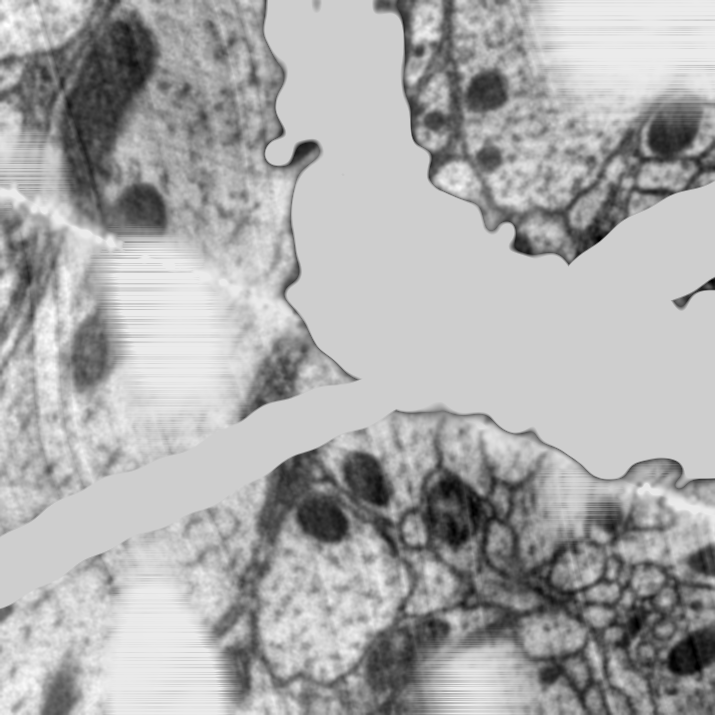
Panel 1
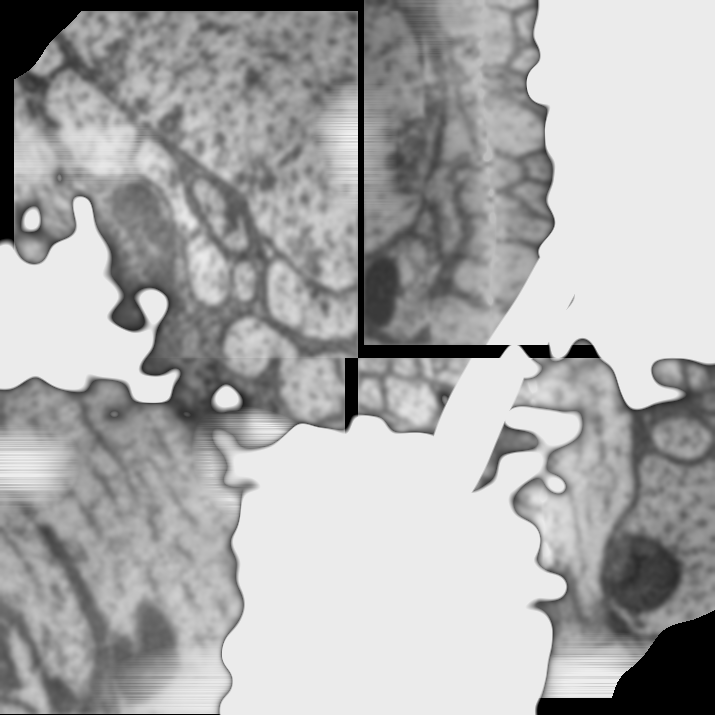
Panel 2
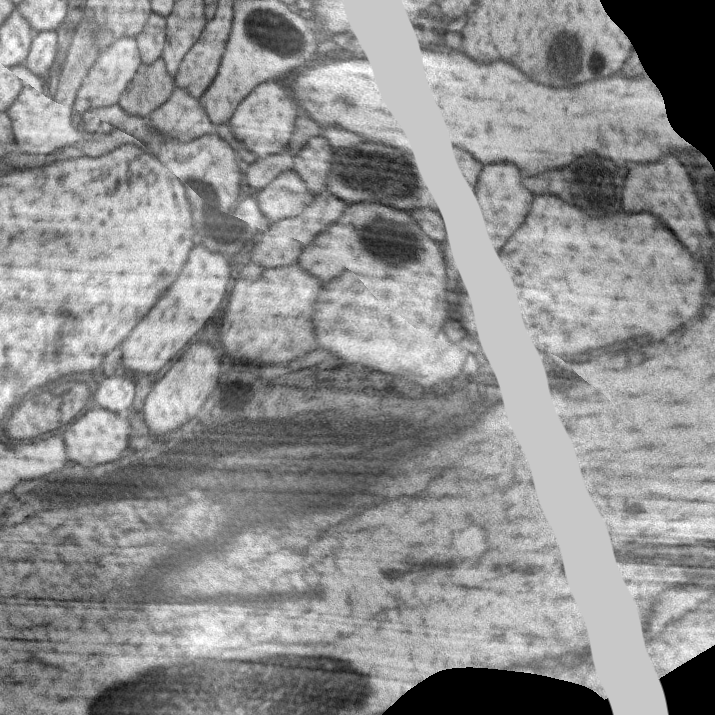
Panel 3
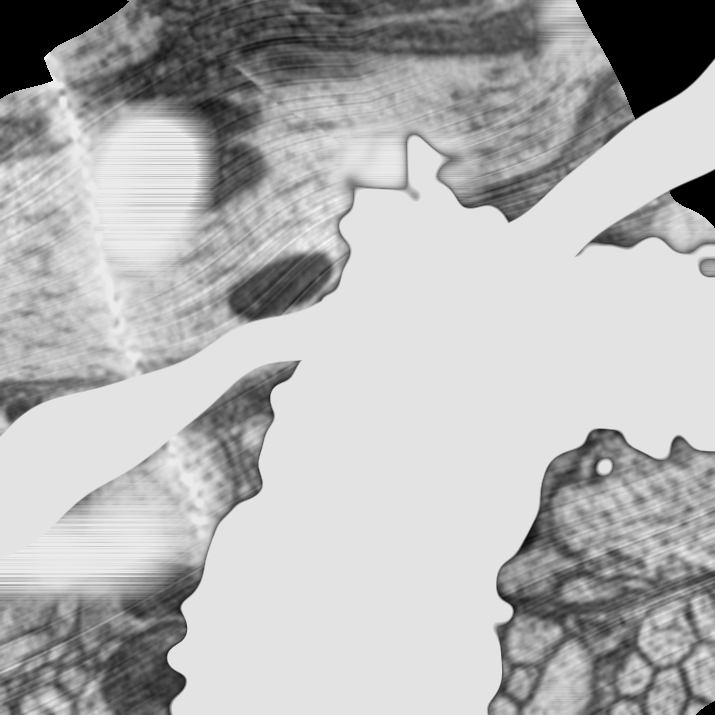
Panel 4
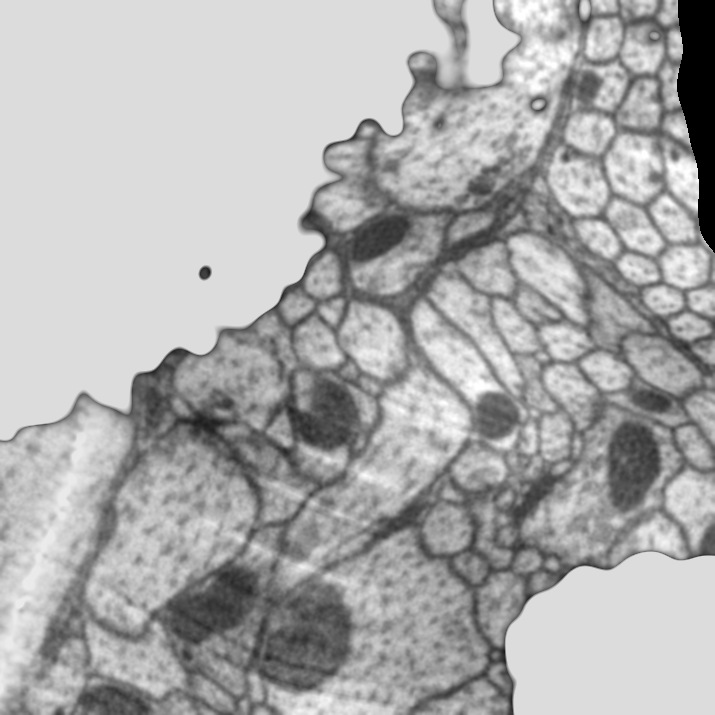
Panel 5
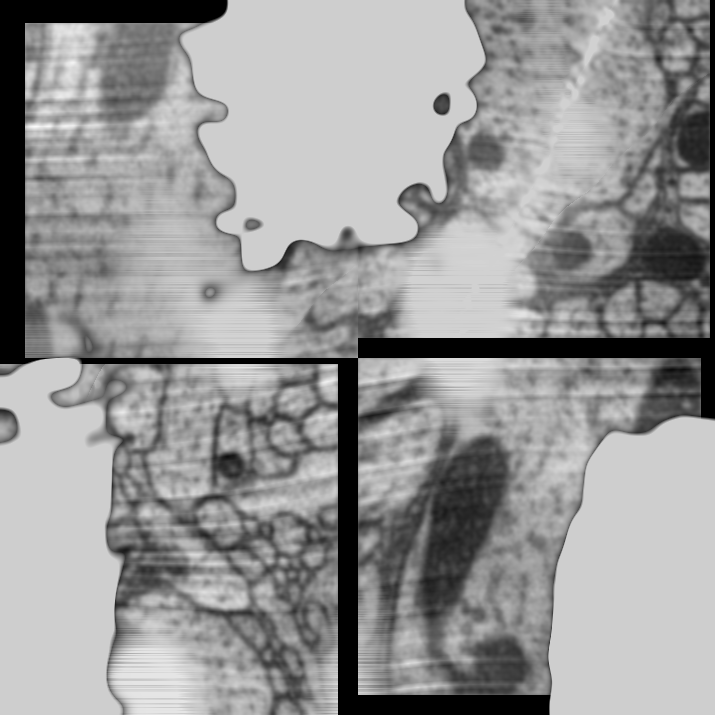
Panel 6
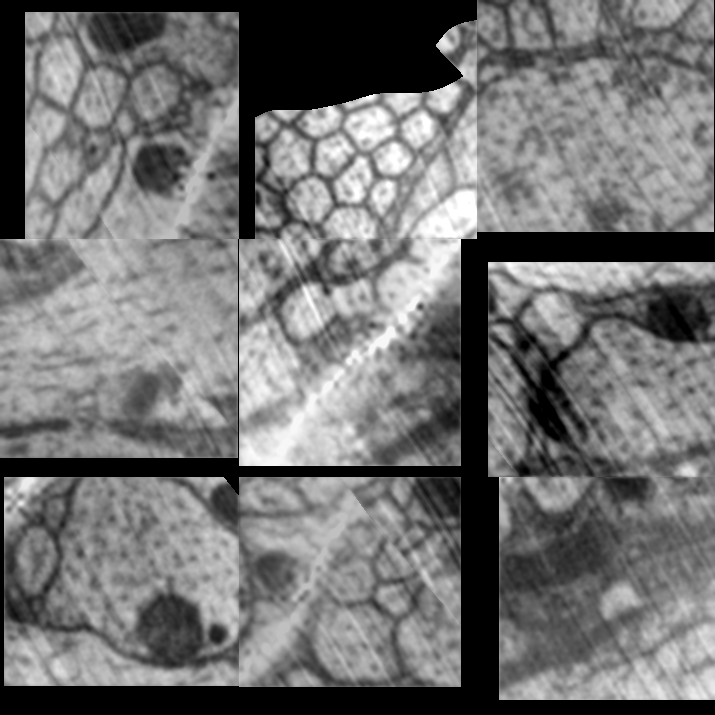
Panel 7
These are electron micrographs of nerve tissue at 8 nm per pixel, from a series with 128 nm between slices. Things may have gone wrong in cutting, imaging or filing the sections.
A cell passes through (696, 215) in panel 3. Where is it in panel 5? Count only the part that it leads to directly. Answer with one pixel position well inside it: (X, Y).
(151, 665)

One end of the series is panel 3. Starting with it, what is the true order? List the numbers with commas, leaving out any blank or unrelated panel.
3, 7, 2, 5, 4, 1, 6

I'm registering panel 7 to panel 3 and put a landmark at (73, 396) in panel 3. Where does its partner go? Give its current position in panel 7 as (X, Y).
(385, 246)

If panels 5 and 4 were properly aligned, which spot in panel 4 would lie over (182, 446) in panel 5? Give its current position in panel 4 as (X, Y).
(202, 451)

